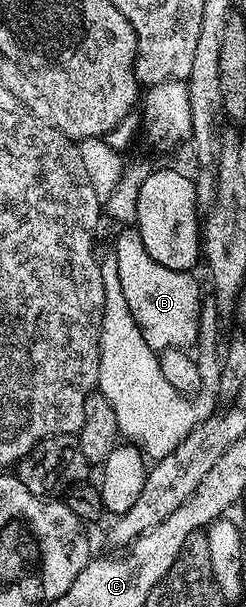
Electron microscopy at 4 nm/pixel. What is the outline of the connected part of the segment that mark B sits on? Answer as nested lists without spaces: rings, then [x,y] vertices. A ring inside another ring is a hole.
[[[113,242],[117,256],[118,274],[125,294],[126,305],[134,321],[142,329],[143,339],[155,351],[185,350],[199,340],[200,287],[191,272],[166,269],[152,257],[148,259],[120,259],[120,244]]]

